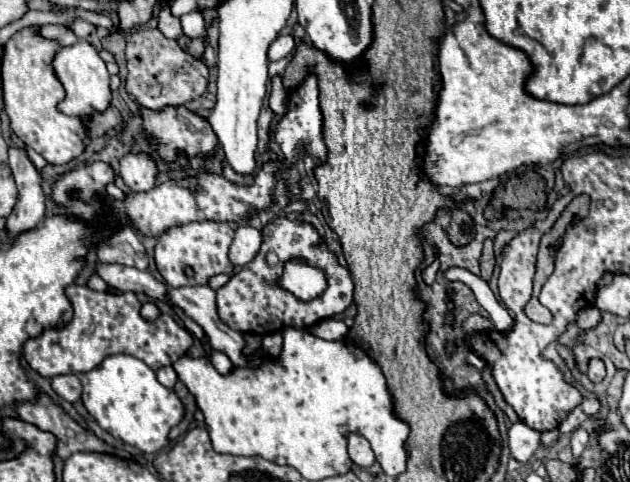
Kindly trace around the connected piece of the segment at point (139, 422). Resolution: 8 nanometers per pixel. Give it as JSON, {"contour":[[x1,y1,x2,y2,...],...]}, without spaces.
{"contour":[[111,355,99,367,83,373,83,405,91,417,115,439,143,451,157,453,169,445,169,431,183,417,183,405,173,389,163,387,155,371,131,355]]}

